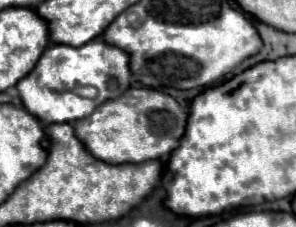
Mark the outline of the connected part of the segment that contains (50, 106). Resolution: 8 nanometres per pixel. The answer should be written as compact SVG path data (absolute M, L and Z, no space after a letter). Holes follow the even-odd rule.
M102 38L90 40L78 48L66 44L50 44L40 56L34 70L26 78L22 78L16 88L20 90L24 108L42 124L76 122L92 114L92 110L96 110L96 106L104 104L106 100L120 98L120 94L130 88L132 70L128 62L130 58L126 50L120 50L118 46L112 46ZM80 88L94 88L96 96L84 98L80 94Z

